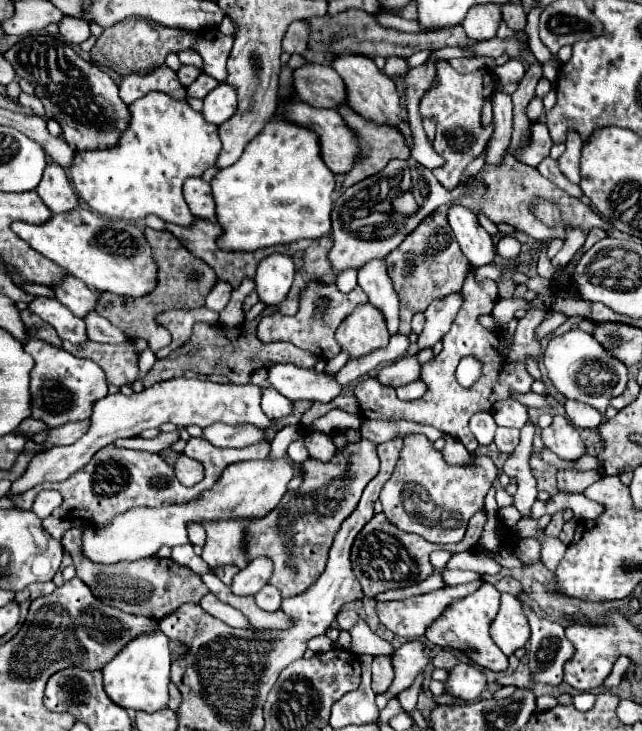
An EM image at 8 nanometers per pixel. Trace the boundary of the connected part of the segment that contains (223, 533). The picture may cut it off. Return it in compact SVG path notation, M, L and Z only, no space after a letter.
M223 520L221 524L205 524L207 544L203 548L203 560L210 568L223 564L245 566L245 548L243 548L243 528L249 520Z

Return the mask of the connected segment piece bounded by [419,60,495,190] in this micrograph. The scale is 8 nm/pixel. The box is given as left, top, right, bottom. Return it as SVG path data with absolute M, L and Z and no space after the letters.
M443 60L437 64L437 82L439 82L437 88L423 96L419 104L419 112L421 112L421 118L435 118L437 122L433 148L439 156L443 156L445 164L433 170L433 174L445 188L453 190L467 162L473 162L485 150L493 134L493 126L481 124L481 110L483 110L485 98L491 96L495 88L495 76L489 68L481 68L471 74L459 74L455 68L451 68L449 62Z

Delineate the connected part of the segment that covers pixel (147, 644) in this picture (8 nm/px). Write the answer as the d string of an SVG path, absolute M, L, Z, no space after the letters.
M157 630L149 636L139 636L137 640L131 640L121 654L117 654L109 664L105 664L103 688L117 706L155 712L159 708L165 708L169 700L169 668L169 638L165 638L161 630Z

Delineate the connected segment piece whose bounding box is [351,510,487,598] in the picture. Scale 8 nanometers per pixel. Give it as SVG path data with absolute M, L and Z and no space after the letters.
M481 510L469 522L465 540L461 540L461 544L437 546L437 544L429 544L425 538L421 538L417 534L403 532L397 526L389 524L385 514L375 514L371 518L371 522L367 522L365 528L359 532L359 536L357 536L355 544L353 544L353 552L351 552L353 572L355 572L357 580L361 582L365 596L369 596L369 598L375 598L377 594L387 592L387 590L409 588L413 584L423 582L425 578L429 578L433 574L433 566L429 564L429 554L433 550L447 550L447 552L453 552L453 554L465 552L465 550L475 550L479 540L481 540L485 522L487 522L487 512Z

